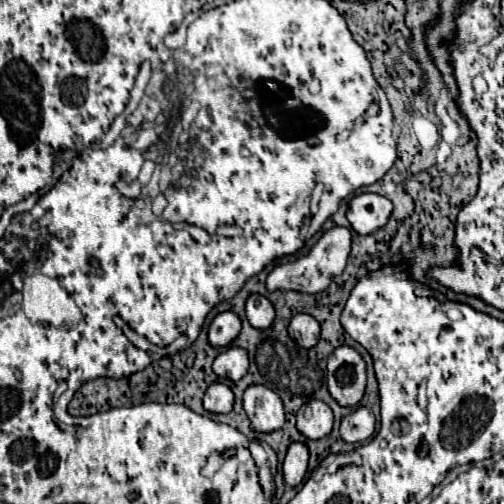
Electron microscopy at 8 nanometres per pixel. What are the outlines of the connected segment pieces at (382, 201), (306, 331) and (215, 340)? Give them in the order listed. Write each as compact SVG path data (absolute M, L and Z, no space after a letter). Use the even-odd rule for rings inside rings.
M358 194L350 200L346 218L358 234L382 228L392 212L392 202L380 194Z
M294 314L288 326L290 338L294 338L300 346L312 348L316 344L316 338L320 336L318 322L310 314Z
M226 310L226 312L220 312L210 328L208 328L208 340L212 346L228 346L236 334L240 332L240 318L236 312L232 310Z

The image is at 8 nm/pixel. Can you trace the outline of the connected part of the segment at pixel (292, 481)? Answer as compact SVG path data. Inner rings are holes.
M304 442L290 444L288 454L284 458L284 482L288 486L302 484L308 470L308 458L310 458L310 450Z

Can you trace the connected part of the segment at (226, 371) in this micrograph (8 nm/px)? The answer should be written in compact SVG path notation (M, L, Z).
M236 346L224 350L214 360L214 372L220 378L230 378L234 382L240 380L248 372L248 352Z

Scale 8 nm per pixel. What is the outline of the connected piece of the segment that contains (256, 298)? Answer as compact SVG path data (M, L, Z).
M250 294L246 300L246 318L254 328L266 330L274 320L274 306L262 294Z

